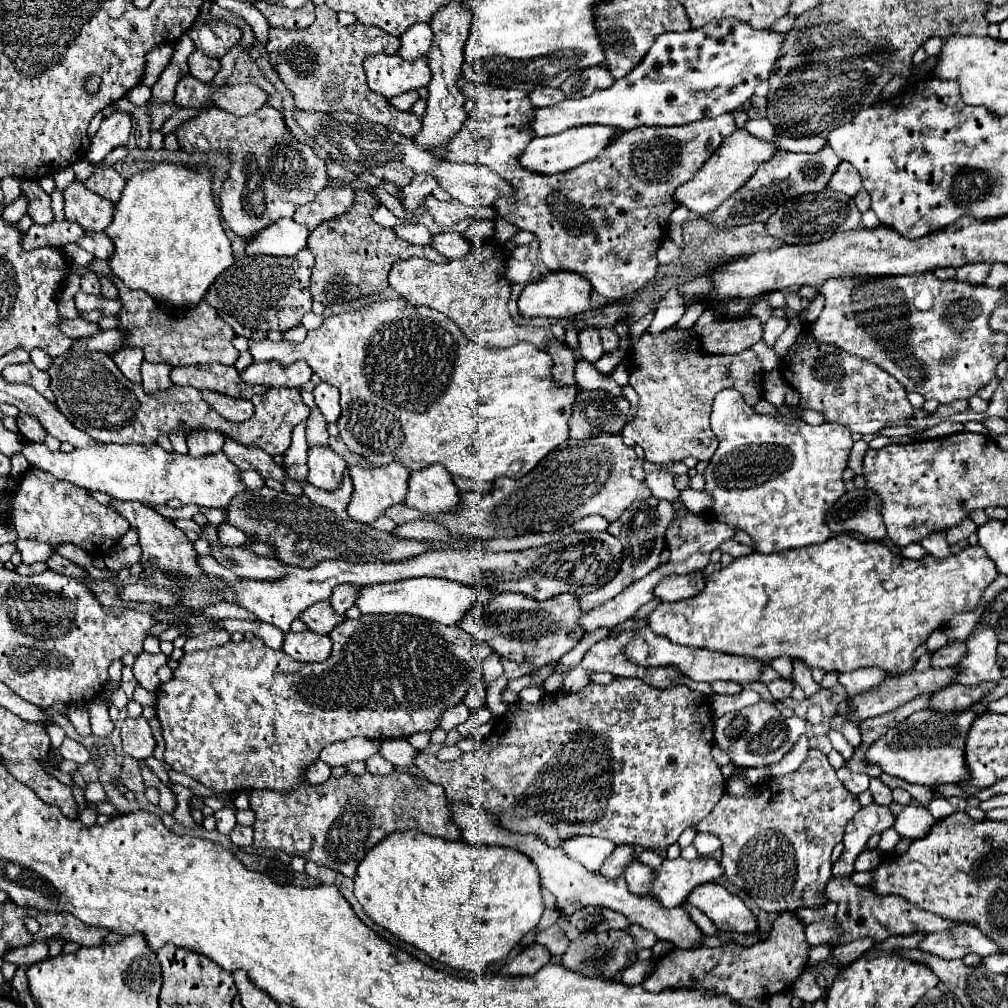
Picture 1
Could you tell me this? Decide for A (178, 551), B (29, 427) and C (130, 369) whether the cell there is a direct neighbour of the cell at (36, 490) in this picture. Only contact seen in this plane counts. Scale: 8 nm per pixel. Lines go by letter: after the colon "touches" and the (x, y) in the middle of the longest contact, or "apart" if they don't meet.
A: touches (120, 515)
B: apart
C: apart

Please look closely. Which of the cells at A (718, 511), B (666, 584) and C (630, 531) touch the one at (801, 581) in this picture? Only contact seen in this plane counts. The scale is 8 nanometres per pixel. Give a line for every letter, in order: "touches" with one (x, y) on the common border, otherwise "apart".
A: touches (793, 547)
B: touches (690, 596)
C: apart

